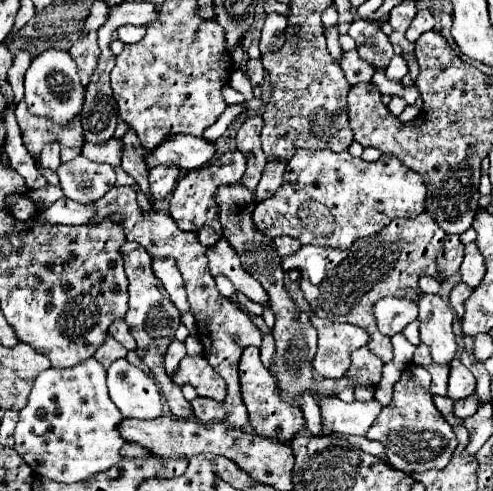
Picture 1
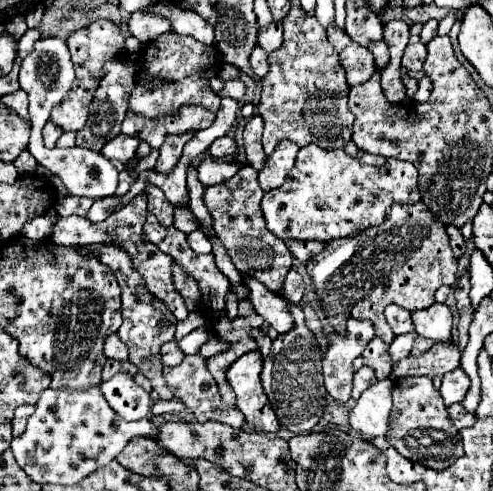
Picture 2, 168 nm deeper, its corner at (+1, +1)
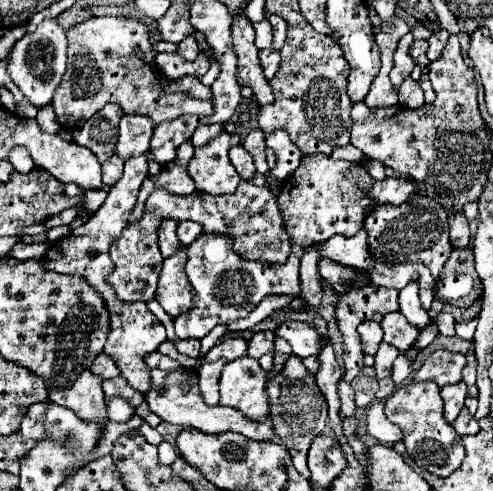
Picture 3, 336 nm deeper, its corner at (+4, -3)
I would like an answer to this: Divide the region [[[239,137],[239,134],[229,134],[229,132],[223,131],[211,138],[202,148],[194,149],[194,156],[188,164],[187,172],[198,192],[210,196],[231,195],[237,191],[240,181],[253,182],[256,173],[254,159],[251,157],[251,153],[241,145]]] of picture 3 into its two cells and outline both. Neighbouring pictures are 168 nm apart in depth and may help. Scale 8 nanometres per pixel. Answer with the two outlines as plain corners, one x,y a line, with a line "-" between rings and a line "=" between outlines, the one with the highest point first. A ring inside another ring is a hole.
223,131
202,148
194,149
187,172
198,192
221,196
237,191
241,177
229,159
229,152
234,146
241,145
239,137
239,134
=
243,145
234,146
229,152
229,159
231,159
235,171
241,177
241,181
246,180
252,183
255,178
256,168
251,153
247,152

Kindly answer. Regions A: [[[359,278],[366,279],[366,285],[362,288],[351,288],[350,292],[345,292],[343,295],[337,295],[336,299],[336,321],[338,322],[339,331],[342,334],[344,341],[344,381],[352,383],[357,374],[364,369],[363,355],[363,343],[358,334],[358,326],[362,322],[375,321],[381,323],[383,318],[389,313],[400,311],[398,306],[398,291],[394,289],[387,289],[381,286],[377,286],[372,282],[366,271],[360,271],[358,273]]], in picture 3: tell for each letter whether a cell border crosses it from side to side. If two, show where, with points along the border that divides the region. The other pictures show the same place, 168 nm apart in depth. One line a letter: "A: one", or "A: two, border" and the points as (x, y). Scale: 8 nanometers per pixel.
A: one

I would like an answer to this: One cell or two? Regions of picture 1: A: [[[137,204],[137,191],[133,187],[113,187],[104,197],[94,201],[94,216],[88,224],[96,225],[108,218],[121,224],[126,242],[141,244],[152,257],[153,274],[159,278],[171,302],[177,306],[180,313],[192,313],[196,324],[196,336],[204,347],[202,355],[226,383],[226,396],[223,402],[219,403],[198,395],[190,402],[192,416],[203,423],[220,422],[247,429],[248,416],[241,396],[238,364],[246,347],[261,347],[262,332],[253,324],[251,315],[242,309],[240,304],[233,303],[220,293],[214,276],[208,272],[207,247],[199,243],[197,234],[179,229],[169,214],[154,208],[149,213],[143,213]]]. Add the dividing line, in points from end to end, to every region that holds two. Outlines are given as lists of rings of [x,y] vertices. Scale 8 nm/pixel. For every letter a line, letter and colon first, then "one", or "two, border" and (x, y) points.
A: two, border (152, 258), (160, 256), (169, 257), (175, 263), (183, 281), (190, 311)

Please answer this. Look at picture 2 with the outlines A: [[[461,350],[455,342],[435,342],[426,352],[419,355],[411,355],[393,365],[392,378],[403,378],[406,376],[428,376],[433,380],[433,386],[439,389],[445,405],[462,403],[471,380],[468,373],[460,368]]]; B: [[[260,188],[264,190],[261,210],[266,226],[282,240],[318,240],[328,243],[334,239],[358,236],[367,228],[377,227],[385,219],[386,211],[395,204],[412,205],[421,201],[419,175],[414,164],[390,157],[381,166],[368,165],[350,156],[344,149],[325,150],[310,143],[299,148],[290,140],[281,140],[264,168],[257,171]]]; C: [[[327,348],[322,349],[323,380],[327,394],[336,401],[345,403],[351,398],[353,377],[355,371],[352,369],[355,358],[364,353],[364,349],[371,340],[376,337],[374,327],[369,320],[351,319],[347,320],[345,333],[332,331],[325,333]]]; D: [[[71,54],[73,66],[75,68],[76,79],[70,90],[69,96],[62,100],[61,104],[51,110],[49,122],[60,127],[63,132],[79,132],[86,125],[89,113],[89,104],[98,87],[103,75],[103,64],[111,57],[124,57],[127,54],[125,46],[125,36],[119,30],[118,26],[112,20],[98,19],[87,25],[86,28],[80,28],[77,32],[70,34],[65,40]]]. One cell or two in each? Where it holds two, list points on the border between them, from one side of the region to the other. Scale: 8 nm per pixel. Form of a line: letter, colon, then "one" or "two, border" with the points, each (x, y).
A: two, border (458, 366), (448, 371), (441, 378), (438, 387)
B: two, border (299, 148), (296, 152), (293, 166), (283, 182), (265, 192)
C: one
D: one

